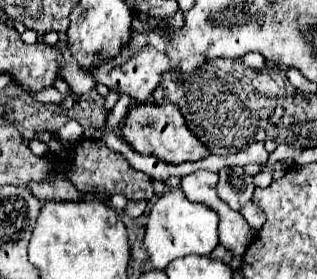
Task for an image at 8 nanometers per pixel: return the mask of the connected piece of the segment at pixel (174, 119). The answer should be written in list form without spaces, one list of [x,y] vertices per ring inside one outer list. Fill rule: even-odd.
[[[137,103],[129,109],[125,117],[125,125],[121,129],[123,139],[143,155],[157,155],[161,161],[167,163],[183,163],[183,161],[199,161],[205,159],[211,151],[189,133],[189,127],[183,123],[181,111],[171,105],[155,105],[155,103]]]

